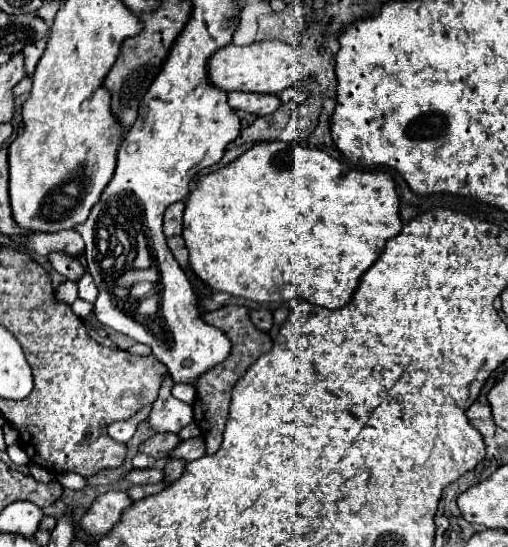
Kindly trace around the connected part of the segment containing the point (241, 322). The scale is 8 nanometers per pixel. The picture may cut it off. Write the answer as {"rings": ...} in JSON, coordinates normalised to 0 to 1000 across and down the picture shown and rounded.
{"rings":[[[445,558],[433,561],[425,569],[406,569],[398,576],[398,587],[429,598],[433,605],[441,605],[441,612],[453,620],[457,627],[457,642],[449,649],[445,660],[429,664],[425,671],[409,675],[406,682],[398,682],[386,697],[382,697],[382,711],[386,711],[386,733],[382,733],[382,773],[394,781],[402,806],[406,806],[406,832],[417,832],[433,821],[433,806],[437,806],[437,792],[441,792],[441,773],[449,762],[449,740],[453,740],[453,715],[461,707],[461,700],[484,682],[484,675],[524,642],[531,642],[535,634],[535,620],[508,605],[492,580],[488,580],[488,565],[484,561],[469,561],[469,558]]]}

